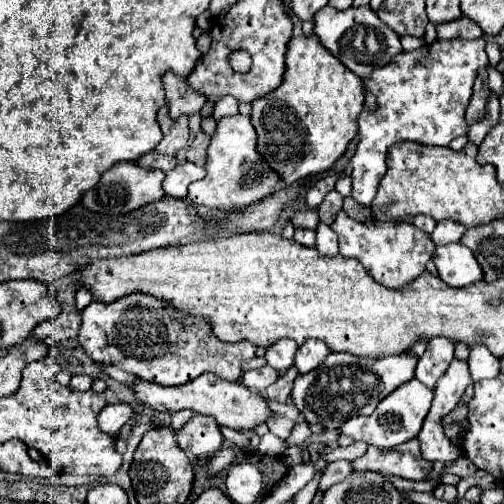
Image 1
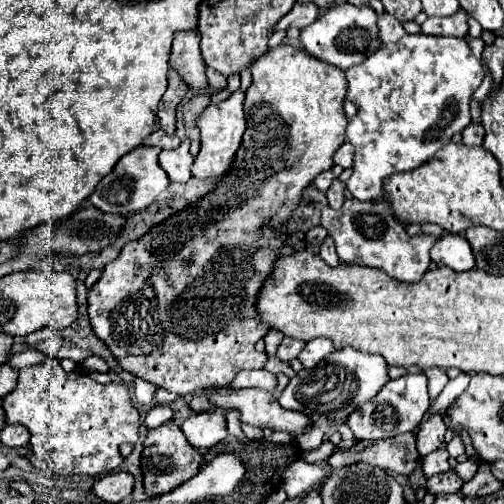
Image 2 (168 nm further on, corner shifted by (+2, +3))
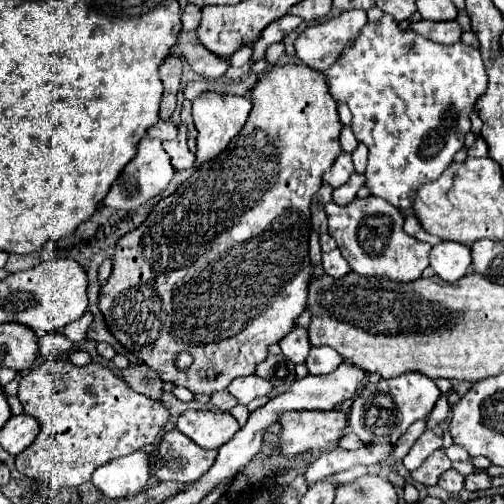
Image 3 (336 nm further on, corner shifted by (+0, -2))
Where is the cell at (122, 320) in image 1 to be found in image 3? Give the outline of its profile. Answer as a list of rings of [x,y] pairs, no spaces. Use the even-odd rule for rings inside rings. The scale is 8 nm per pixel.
[[[285,63],[285,65],[273,65],[269,73],[259,77],[255,87],[251,89],[251,101],[253,109],[249,113],[249,119],[241,133],[231,141],[225,153],[219,155],[219,159],[213,159],[209,163],[199,165],[197,171],[185,181],[177,193],[161,199],[147,221],[137,227],[135,231],[123,235],[117,241],[115,255],[113,255],[113,271],[105,285],[101,285],[99,291],[99,309],[105,317],[107,329],[113,333],[113,337],[141,363],[145,363],[149,369],[153,369],[163,383],[173,383],[177,387],[185,387],[191,393],[199,395],[211,395],[215,391],[223,391],[231,385],[235,377],[241,375],[253,375],[255,367],[267,359],[267,347],[271,343],[279,343],[295,325],[295,319],[305,311],[307,303],[307,285],[311,279],[311,261],[309,261],[309,205],[311,197],[319,191],[323,183],[323,173],[331,167],[331,163],[339,157],[341,145],[339,145],[339,133],[343,129],[337,113],[337,101],[327,91],[327,79],[321,71],[315,71],[307,65],[297,63]],[[179,351],[187,351],[193,357],[193,363],[183,371],[175,363],[175,355]]]

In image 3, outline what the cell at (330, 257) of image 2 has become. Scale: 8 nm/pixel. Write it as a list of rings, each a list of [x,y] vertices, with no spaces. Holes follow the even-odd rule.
[[[333,249],[333,251],[323,255],[323,269],[331,277],[343,277],[343,275],[347,275],[351,271],[347,261],[343,259],[341,251],[337,251],[337,249]]]

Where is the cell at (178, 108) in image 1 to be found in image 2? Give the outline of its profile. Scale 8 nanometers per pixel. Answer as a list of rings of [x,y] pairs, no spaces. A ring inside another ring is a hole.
[[[179,30],[175,34],[169,66],[177,68],[181,78],[191,88],[205,88],[207,86],[207,76],[205,76],[207,66],[201,58],[197,30]]]

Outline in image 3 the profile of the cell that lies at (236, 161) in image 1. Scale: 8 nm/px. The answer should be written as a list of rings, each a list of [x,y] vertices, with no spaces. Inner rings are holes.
[[[205,93],[199,99],[193,101],[193,121],[195,127],[199,131],[197,137],[197,163],[207,163],[211,159],[215,159],[217,155],[221,155],[231,139],[235,135],[239,135],[239,131],[243,129],[247,117],[251,111],[251,99],[247,97],[235,97],[235,95],[217,95],[217,93]]]

